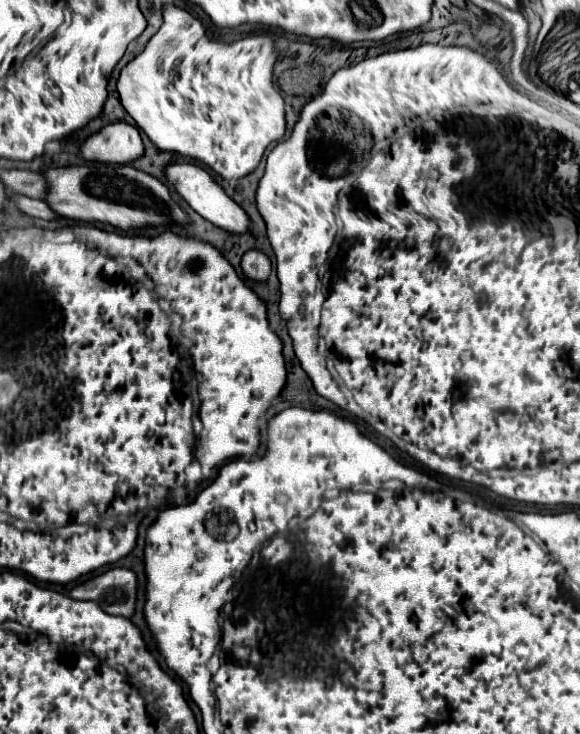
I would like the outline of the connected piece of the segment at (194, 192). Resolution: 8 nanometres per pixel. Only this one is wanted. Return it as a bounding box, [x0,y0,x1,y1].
[164,162,250,232]

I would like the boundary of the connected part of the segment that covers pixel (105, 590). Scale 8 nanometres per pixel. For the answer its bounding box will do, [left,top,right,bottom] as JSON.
[70,568,138,618]

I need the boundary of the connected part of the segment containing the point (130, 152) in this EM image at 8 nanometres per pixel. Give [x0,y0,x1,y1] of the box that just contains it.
[80,122,144,164]

